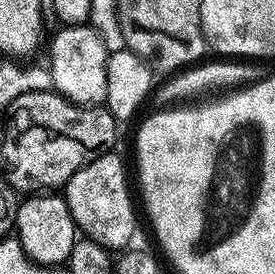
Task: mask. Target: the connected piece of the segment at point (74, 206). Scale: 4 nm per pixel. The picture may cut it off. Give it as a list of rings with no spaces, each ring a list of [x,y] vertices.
[[[110,150],[87,162],[87,166],[83,166],[63,185],[63,195],[82,237],[99,242],[110,250],[125,250],[132,245],[129,243],[137,232],[137,212],[133,209],[133,196],[129,193],[129,176],[125,173],[125,164],[115,153]]]

